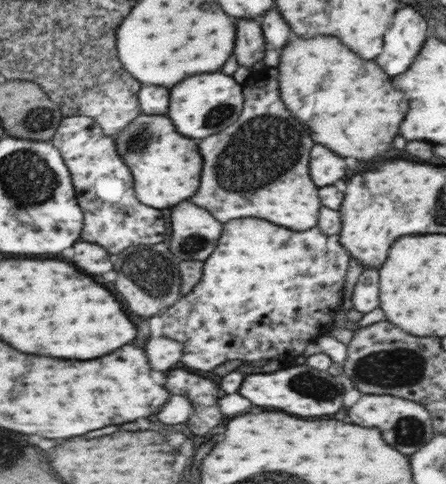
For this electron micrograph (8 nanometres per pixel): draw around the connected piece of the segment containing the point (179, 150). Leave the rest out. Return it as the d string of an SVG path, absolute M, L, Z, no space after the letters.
M141 114L141 120L135 120L129 132L123 132L121 136L117 134L117 144L121 144L121 156L125 156L129 168L133 168L141 204L149 204L151 208L171 208L195 194L199 186L201 156L193 140L175 132L169 118Z

